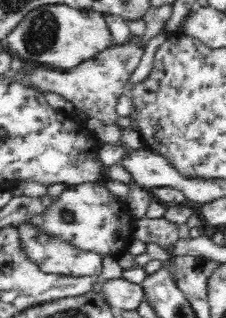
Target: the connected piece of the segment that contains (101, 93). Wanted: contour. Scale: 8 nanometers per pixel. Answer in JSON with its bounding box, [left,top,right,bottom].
[26,37,146,125]

